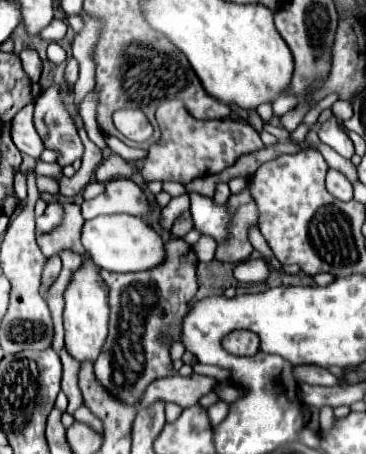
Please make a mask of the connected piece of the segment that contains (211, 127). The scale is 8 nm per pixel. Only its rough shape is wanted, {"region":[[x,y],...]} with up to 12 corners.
{"region":[[184,103],[156,109],[162,131],[146,181],[190,183],[264,147],[232,119],[198,121]]}

